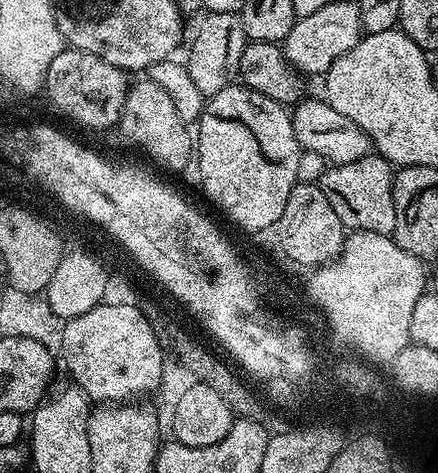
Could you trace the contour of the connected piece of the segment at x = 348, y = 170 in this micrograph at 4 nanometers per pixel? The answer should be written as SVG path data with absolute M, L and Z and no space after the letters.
M369 154L358 158L358 162L346 162L325 167L318 181L326 194L334 214L344 224L345 229L391 234L396 221L394 198L392 197L392 177L394 165L386 157Z

